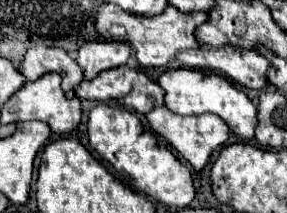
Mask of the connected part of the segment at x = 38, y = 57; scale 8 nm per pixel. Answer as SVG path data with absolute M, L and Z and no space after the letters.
M34 45L26 51L20 73L28 81L36 81L40 75L46 75L46 73L58 73L62 77L64 91L74 89L84 79L82 69L64 49L44 47L44 45Z

